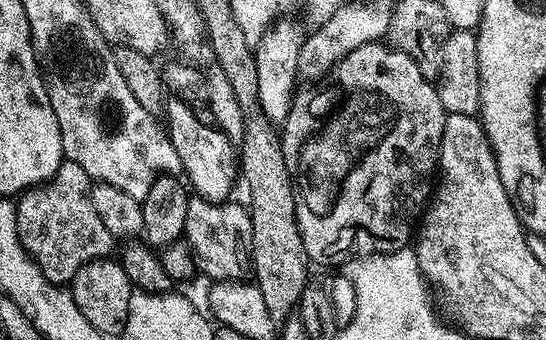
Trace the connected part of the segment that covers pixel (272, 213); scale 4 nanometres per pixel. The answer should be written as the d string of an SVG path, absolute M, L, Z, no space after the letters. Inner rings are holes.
M248 123L247 133L237 152L237 164L241 169L241 180L247 183L251 195L251 263L254 283L264 295L266 309L277 322L290 315L298 305L301 290L308 283L304 243L296 224L295 199L291 193L291 179L285 166L282 143L266 125Z

